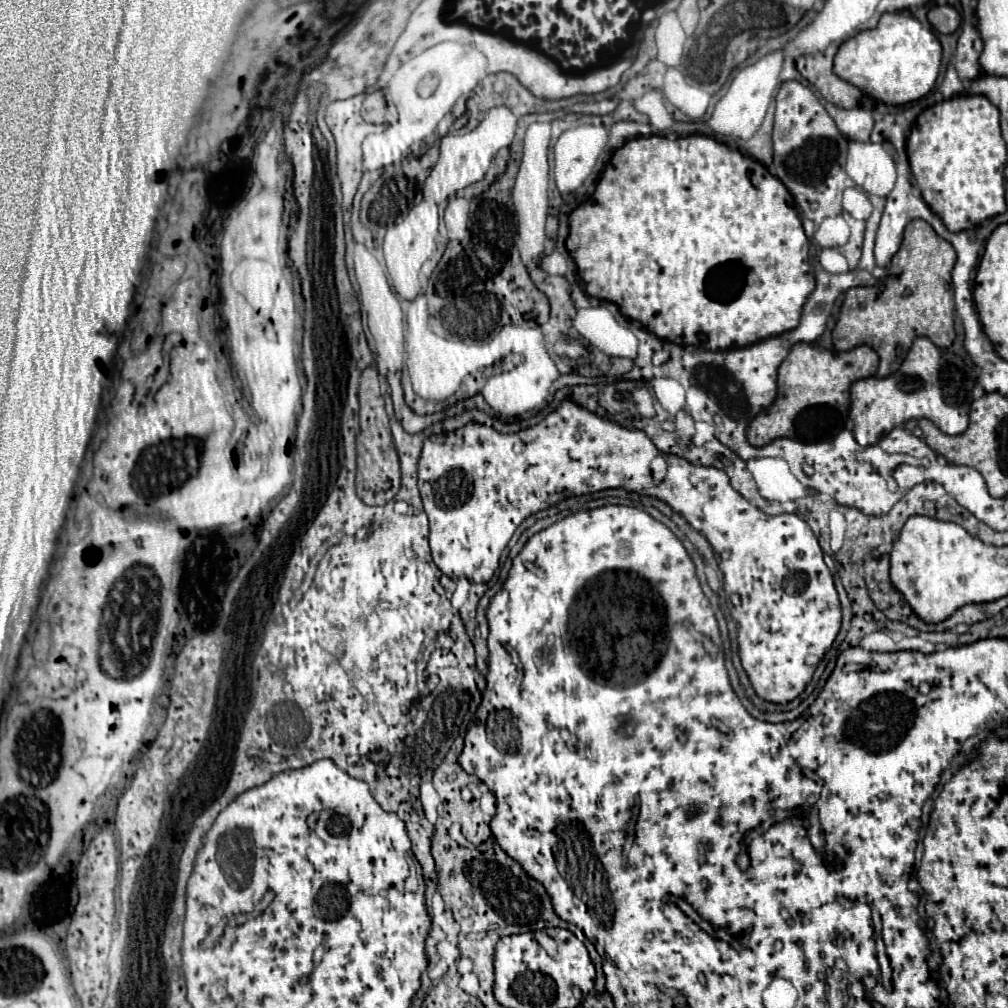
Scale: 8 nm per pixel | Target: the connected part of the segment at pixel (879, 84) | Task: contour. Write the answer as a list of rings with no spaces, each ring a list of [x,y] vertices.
[[[884,13],[874,29],[844,41],[834,57],[834,73],[886,105],[904,105],[924,97],[936,83],[942,45],[936,33],[906,13]]]

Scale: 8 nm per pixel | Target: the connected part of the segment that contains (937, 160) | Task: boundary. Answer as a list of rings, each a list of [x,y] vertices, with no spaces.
[[[960,95],[928,107],[918,115],[908,137],[908,161],[914,183],[928,207],[944,221],[950,231],[966,229],[966,219],[974,225],[1006,211],[1004,201],[1004,167],[1006,143],[1000,135],[1000,113],[984,95]]]

